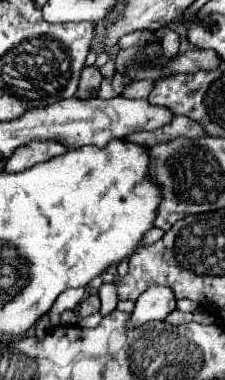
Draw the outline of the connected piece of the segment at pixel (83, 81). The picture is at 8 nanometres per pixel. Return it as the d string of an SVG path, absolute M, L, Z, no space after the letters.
M95 66L85 67L82 71L78 91L75 96L83 100L95 98L95 91L99 89L102 80L103 77L98 68Z

